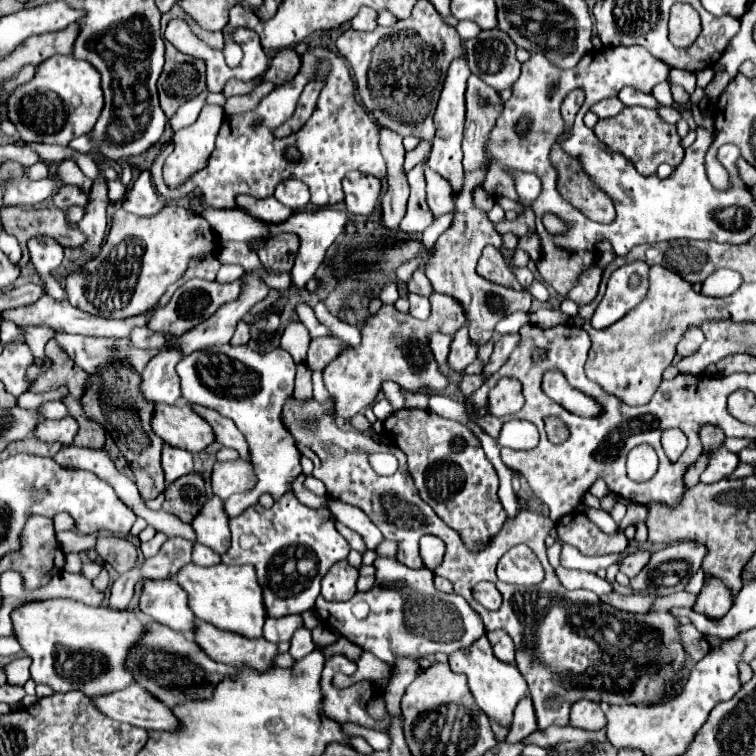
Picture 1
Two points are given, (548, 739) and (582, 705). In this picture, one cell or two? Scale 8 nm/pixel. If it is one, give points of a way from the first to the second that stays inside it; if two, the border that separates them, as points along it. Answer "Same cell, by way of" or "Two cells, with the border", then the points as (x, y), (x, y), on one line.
Two cells, with the border (569, 725), (573, 726), (574, 728), (589, 730), (590, 732), (597, 732), (606, 729)

